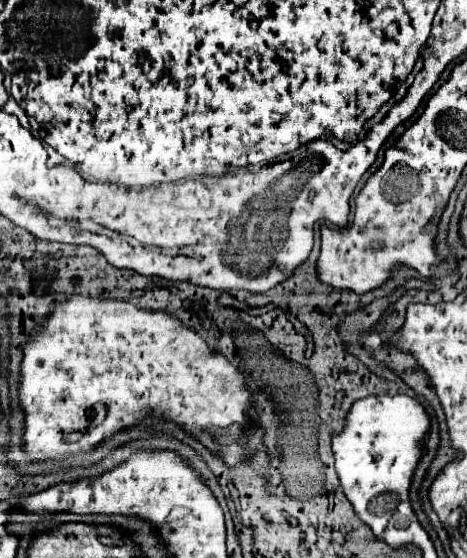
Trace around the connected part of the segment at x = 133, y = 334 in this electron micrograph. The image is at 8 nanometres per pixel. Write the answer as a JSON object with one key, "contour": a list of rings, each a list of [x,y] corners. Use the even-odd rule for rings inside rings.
{"contour":[[[74,297],[60,303],[48,321],[34,329],[32,339],[24,347],[20,403],[26,411],[24,443],[30,461],[46,461],[48,457],[62,457],[66,453],[76,453],[78,449],[90,449],[148,413],[166,415],[202,439],[210,437],[202,431],[208,427],[226,429],[234,423],[246,425],[248,413],[254,409],[240,371],[222,355],[214,355],[192,329],[182,327],[180,321],[168,317],[164,311],[140,309],[124,301],[104,301],[96,297]],[[96,403],[104,405],[106,415],[102,421],[90,425],[88,415]],[[88,427],[88,437],[82,437],[82,441],[76,443],[68,443],[60,435],[60,431],[72,433]]]}

